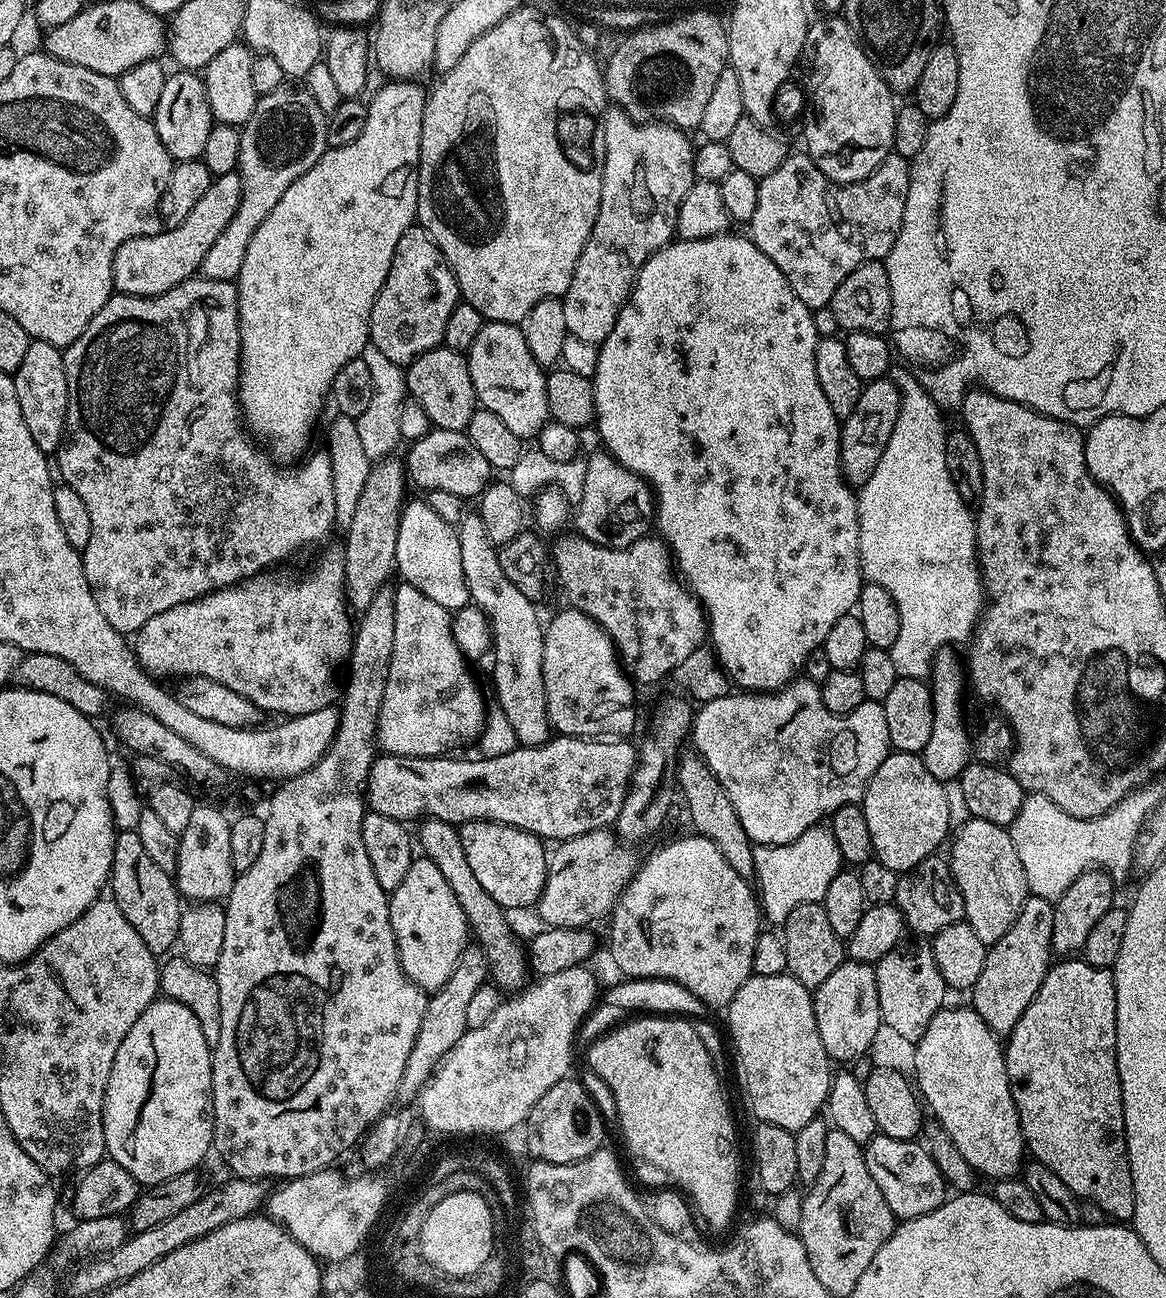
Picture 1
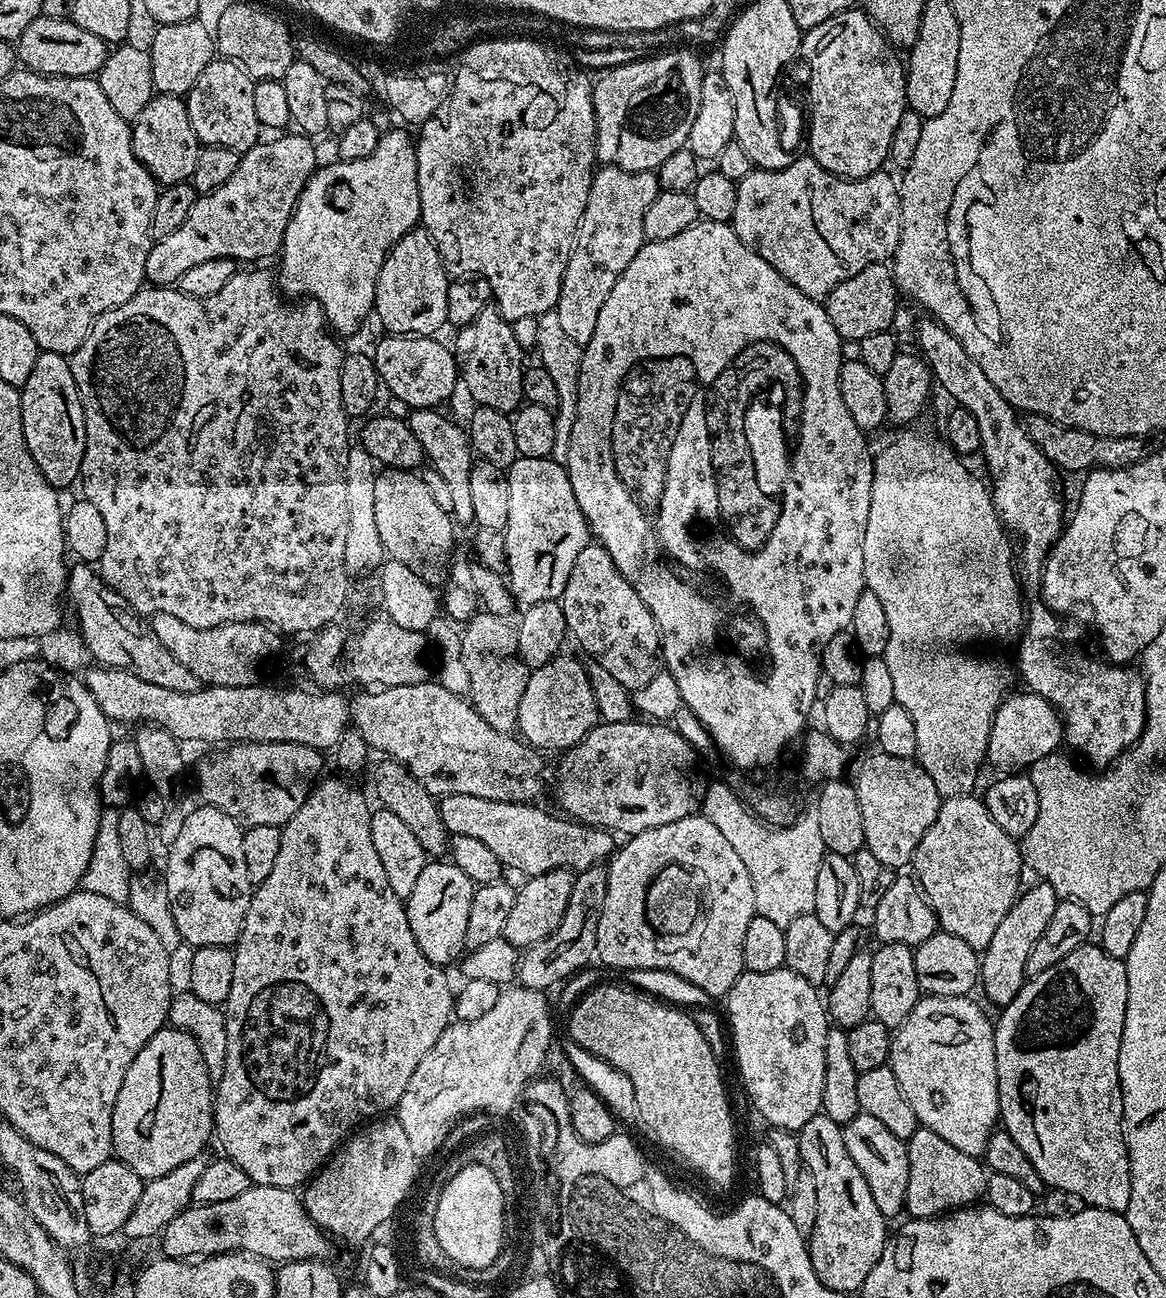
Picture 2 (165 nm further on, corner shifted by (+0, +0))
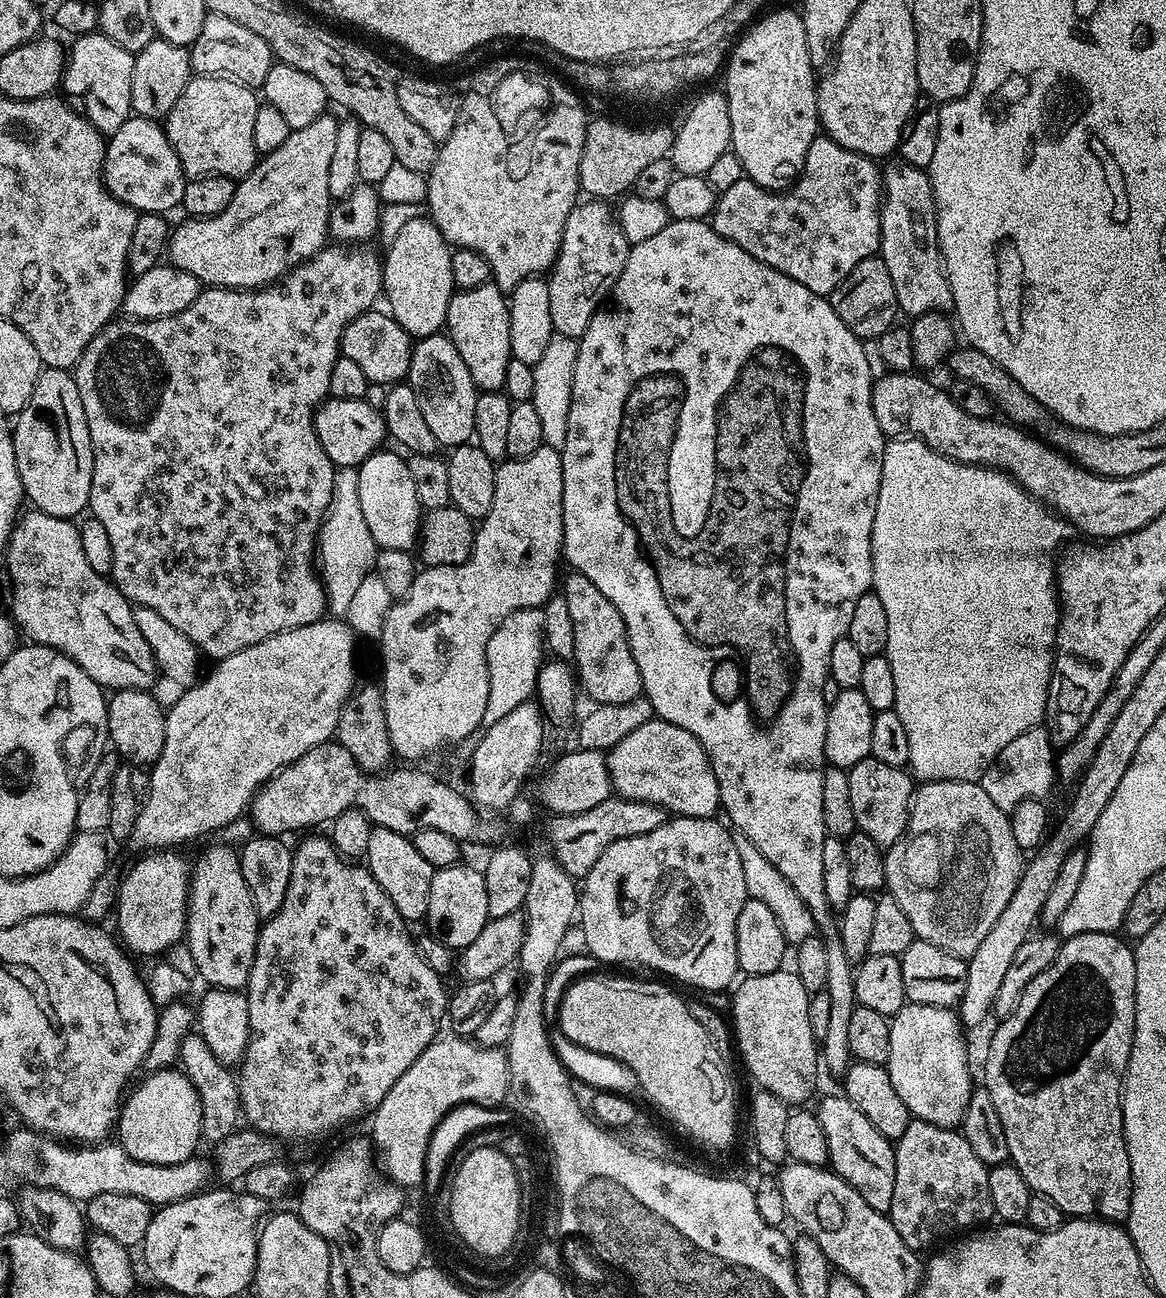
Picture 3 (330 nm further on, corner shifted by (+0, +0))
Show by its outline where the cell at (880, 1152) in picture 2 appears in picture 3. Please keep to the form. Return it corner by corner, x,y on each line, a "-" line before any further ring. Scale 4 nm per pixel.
843,1094
826,1097
820,1105
815,1105
814,1111
818,1122
822,1122
822,1134
826,1134
831,1171
840,1173
840,1177
854,1186
854,1190
858,1190
858,1194
862,1194
862,1198
874,1206
874,1210
891,1213
896,1165
893,1141
878,1134
870,1118
866,1118
866,1114
862,1114
862,1110
858,1110
858,1106
854,1106
854,1102
850,1102

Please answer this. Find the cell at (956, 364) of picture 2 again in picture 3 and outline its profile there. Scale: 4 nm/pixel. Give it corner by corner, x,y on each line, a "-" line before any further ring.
895,162
883,169
882,203
880,205
880,259
886,262
890,270
890,279
894,282
896,306
908,318
921,316
923,312
952,312
952,295
948,275
944,273
944,260
940,257
940,248
936,245
936,204
933,202
932,183
927,171
915,168
903,162

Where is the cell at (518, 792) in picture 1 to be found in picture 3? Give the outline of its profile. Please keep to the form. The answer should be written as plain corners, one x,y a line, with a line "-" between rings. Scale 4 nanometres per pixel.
653,718
609,748
606,755
608,773
612,779
612,790
619,799
654,802
670,814
697,816
703,820
715,817
721,811
718,778
714,778
714,770
710,766
708,756
704,753
704,748
698,742
698,738
682,730
682,726
674,726
668,720

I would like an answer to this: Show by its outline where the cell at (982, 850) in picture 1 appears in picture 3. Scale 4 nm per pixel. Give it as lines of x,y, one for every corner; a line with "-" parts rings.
929,780
921,783
913,791
912,808
908,812
906,830
902,834
900,841
884,853
884,865
886,866
884,883
887,895
892,896
894,902
898,902
898,906
902,906
902,911
906,913
906,918
910,918
912,935
915,939
925,940
930,942
930,946
938,946
950,954
965,958
972,956
974,950
978,950
978,945
982,942
982,938
986,938
986,934
994,926
998,914
1002,914
1002,910
1006,910
1006,902
1010,902
1010,898
1020,881
1020,873
1022,871
1022,859
1020,860
1020,856
1022,856
1022,849
1018,846
1018,842
1014,842
1014,830
1010,830
1008,817
1009,813
999,809
994,804
993,799
982,790
982,786
975,780

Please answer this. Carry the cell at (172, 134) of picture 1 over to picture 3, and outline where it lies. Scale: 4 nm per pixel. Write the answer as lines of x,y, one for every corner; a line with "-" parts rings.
133,114
126,122
122,122
122,126
118,126
116,132
107,137
104,149
104,185
108,187
110,194
114,194
114,198
118,198
126,206
133,208
136,213
168,214
171,208
179,209
185,183
182,162
178,154
174,154
174,146
170,146
168,135
164,133
163,123

